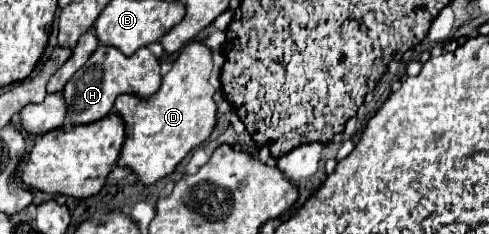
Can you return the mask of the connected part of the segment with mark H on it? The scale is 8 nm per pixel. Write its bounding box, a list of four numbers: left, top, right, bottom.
[63,45,161,125]

